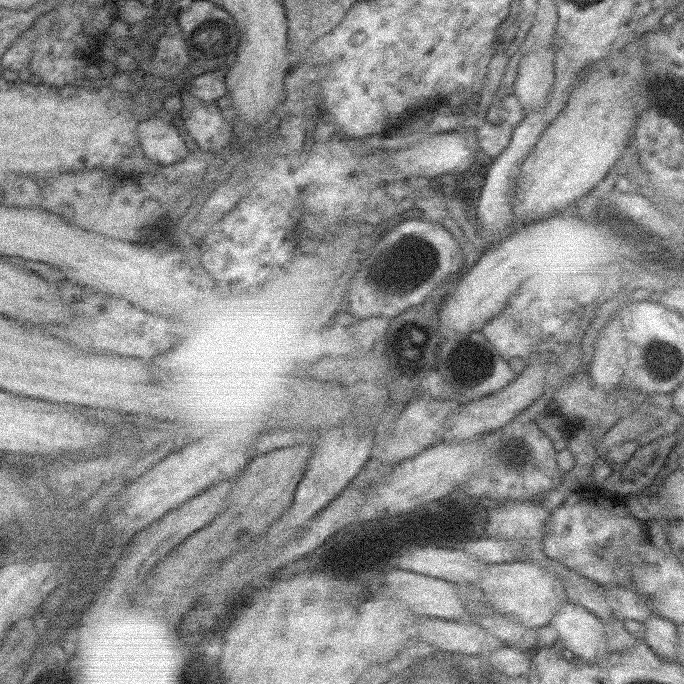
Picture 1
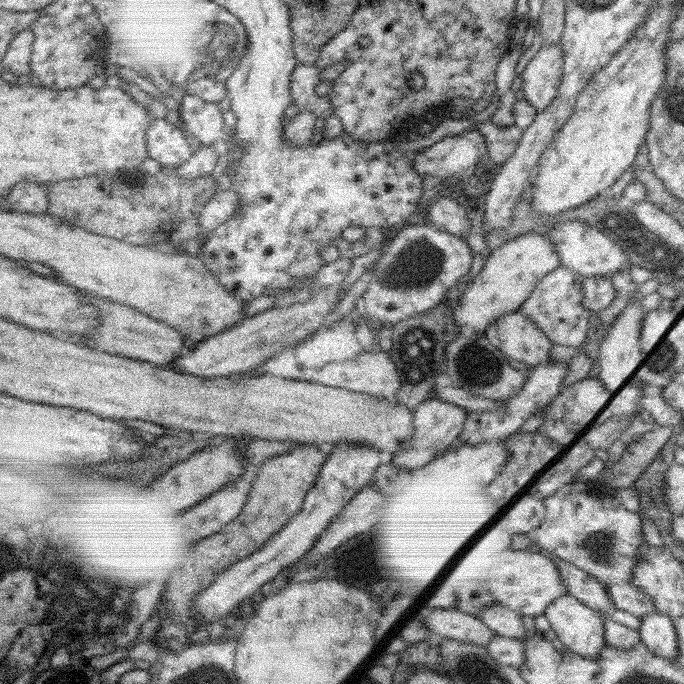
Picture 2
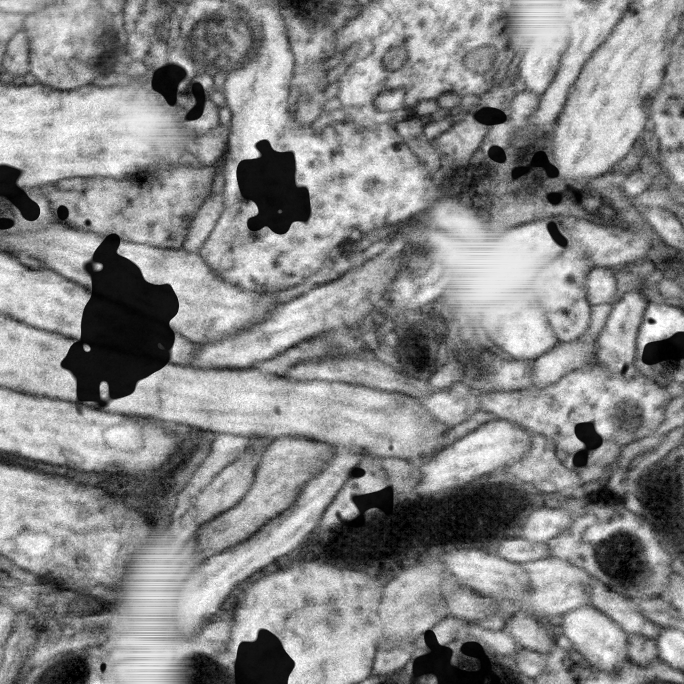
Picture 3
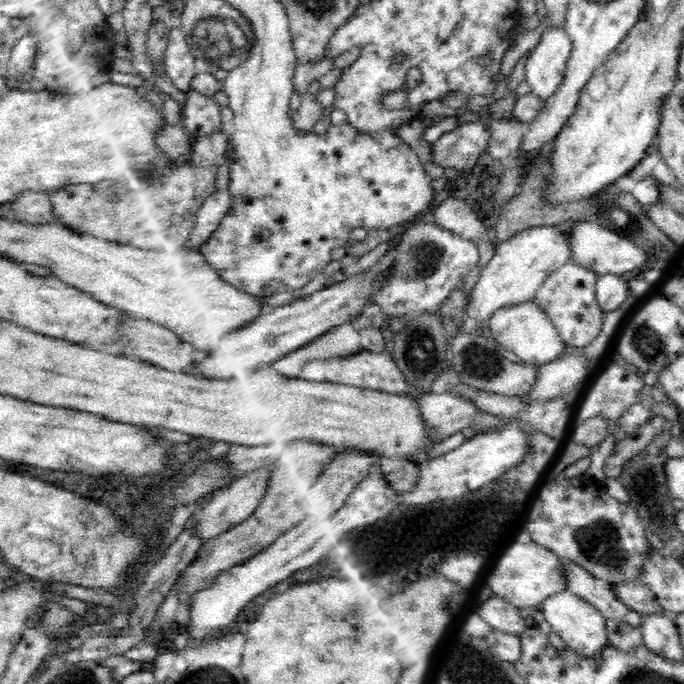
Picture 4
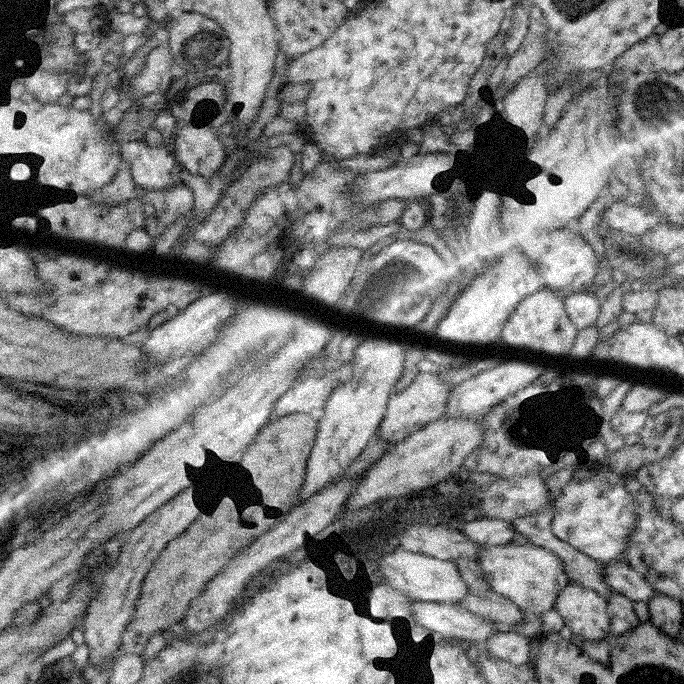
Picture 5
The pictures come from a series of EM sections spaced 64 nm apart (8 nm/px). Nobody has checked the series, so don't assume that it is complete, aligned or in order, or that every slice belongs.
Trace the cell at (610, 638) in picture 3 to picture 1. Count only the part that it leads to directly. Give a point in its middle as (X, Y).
(575, 627)

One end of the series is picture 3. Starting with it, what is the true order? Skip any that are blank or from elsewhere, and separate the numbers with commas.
3, 4, 2, 1, 5

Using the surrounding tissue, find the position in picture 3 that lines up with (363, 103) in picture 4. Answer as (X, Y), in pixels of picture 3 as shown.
(359, 103)

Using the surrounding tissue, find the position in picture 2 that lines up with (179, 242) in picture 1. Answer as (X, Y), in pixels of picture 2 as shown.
(183, 245)

